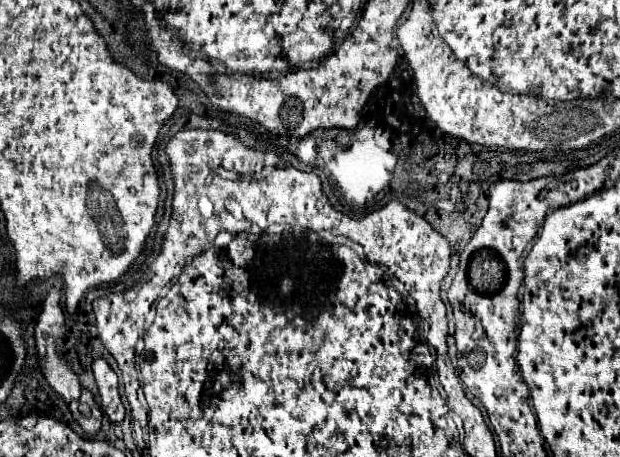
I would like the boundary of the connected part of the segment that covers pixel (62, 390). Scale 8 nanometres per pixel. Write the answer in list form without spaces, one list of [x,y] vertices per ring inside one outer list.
[[[48,296],[46,302],[44,302],[44,308],[42,312],[38,314],[36,318],[36,326],[34,326],[34,340],[36,340],[36,358],[38,358],[38,366],[40,366],[40,372],[44,374],[44,378],[48,380],[48,384],[54,388],[54,392],[64,398],[66,404],[74,402],[80,398],[80,382],[78,382],[78,376],[72,372],[72,368],[66,364],[66,360],[62,356],[58,356],[58,350],[56,350],[56,344],[60,344],[64,340],[64,316],[62,316],[62,310],[60,310],[60,304],[58,304],[58,296]]]

